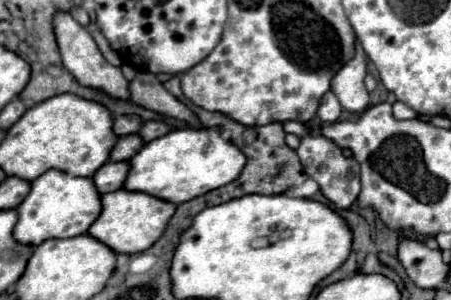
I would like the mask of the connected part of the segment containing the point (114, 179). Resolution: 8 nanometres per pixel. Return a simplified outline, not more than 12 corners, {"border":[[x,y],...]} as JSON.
{"border":[[107,162],[93,176],[101,194],[123,188],[129,162]]}

